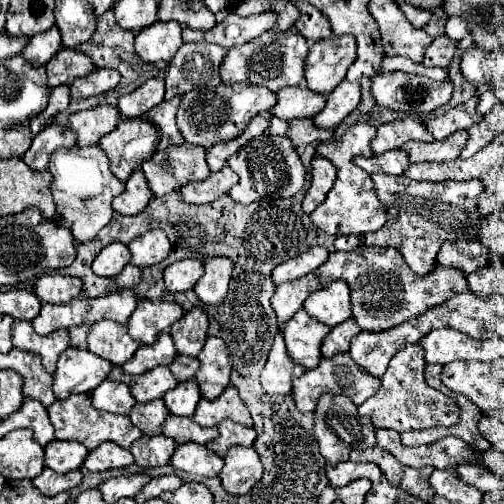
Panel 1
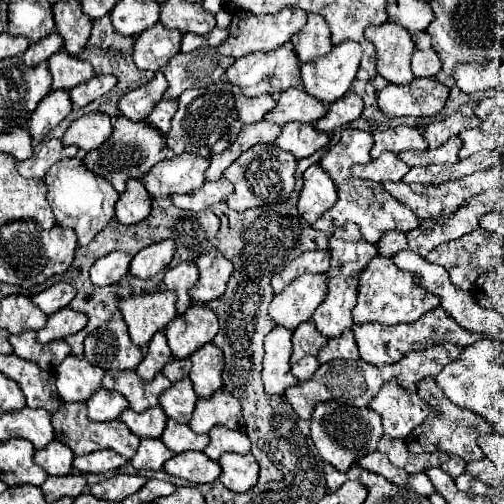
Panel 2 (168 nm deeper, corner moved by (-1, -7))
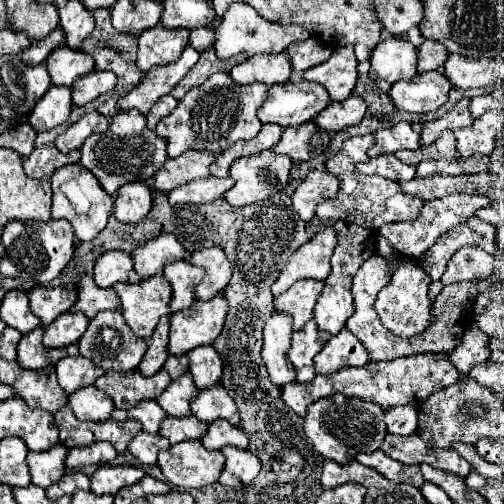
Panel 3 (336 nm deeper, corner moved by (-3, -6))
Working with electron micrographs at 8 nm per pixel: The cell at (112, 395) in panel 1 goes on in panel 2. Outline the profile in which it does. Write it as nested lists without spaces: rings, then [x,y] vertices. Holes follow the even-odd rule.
[[[98,389],[88,399],[88,417],[92,421],[114,421],[126,409],[128,409],[128,399],[118,391]]]

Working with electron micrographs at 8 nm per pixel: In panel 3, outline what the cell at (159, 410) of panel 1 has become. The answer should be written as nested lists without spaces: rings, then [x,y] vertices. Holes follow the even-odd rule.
[[[144,400],[136,408],[130,408],[130,410],[114,408],[110,416],[112,416],[112,420],[120,420],[120,422],[124,422],[128,418],[138,420],[138,422],[142,422],[144,432],[150,432],[150,434],[156,434],[160,428],[160,422],[166,418],[164,410],[156,404],[156,400]]]

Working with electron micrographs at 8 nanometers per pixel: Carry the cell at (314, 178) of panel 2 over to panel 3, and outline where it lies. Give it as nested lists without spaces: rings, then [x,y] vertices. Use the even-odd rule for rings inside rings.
[[[310,170],[308,176],[298,184],[292,194],[292,204],[300,218],[310,222],[314,218],[316,206],[328,198],[334,198],[340,190],[340,180],[326,170]]]

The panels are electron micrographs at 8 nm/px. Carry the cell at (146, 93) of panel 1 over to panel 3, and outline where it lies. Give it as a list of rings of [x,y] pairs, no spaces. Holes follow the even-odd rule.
[[[188,44],[180,56],[178,62],[168,66],[154,66],[144,74],[144,80],[126,96],[118,100],[118,106],[122,110],[138,110],[146,114],[158,98],[170,94],[170,90],[176,86],[176,82],[198,62],[200,54]]]

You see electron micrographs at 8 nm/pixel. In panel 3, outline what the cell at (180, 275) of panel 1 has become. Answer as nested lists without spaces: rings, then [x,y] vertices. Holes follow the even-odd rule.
[[[188,260],[172,262],[164,268],[164,278],[172,286],[172,298],[170,298],[172,312],[180,312],[194,302],[194,288],[202,280],[202,276],[204,270],[190,264]]]

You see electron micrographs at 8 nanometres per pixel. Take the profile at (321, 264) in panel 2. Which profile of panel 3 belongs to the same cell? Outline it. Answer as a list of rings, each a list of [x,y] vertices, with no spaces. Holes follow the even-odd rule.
[[[324,224],[312,240],[302,244],[292,254],[292,258],[280,272],[278,280],[272,284],[272,294],[280,296],[296,280],[302,280],[302,278],[326,280],[326,276],[330,274],[330,258],[332,258],[334,246],[336,246],[336,230],[334,226]]]

